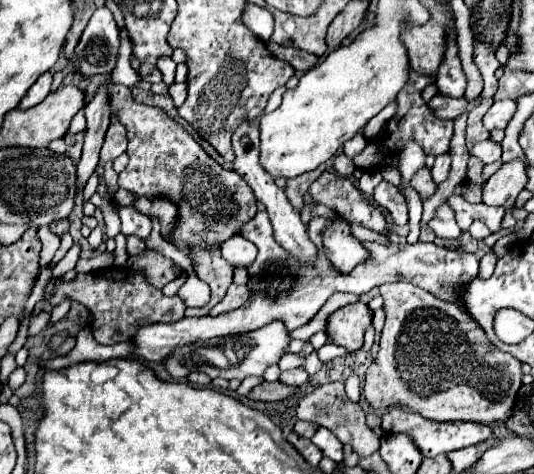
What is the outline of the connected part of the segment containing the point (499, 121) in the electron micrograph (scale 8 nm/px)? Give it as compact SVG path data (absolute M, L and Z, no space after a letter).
M512 99L496 101L496 103L492 103L490 111L484 115L482 123L486 129L506 129L514 111L516 111L516 101L512 101Z

